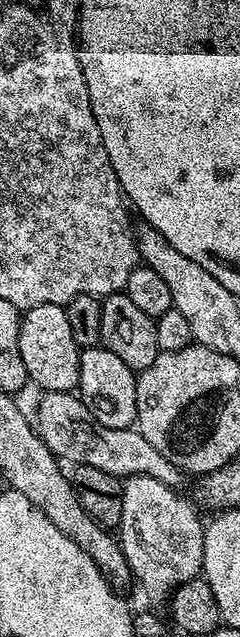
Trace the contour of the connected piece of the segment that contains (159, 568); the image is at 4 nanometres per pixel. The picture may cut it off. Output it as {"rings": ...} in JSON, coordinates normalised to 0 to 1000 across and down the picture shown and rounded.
{"rings":[[[529,747],[508,763],[517,801],[508,818],[492,821],[483,830],[500,843],[508,874],[525,879],[546,906],[563,912],[575,909],[592,915],[596,926],[642,942],[688,943],[754,917],[788,911],[821,911],[842,904],[850,838],[858,837],[850,816],[825,812],[829,799],[788,783],[775,786],[742,772],[754,771],[738,765],[613,747]]]}

